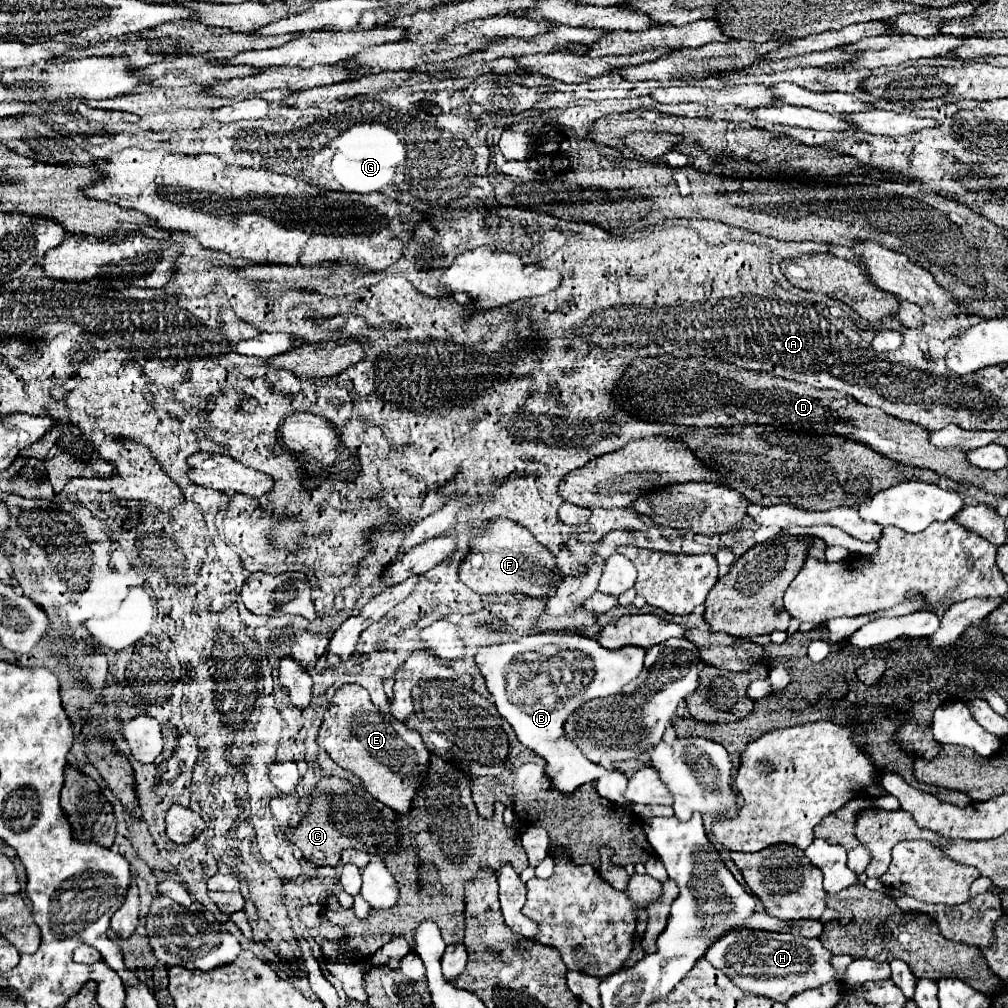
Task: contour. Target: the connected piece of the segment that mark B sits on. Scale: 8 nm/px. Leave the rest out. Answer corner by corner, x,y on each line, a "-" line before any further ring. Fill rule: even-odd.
546,631
484,647
474,655
474,661
498,713
512,725
520,743
546,761
546,775
556,785
556,791
574,793
584,783
596,783
600,797
626,807
624,791
628,779
618,771
606,771
590,763
576,743
564,737
564,721
582,703
620,693
642,671
644,655
646,649
636,645
610,651
600,647
596,639
584,635

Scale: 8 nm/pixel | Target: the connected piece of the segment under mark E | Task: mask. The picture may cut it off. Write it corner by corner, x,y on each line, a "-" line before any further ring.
344,685
336,691
328,711
322,717
316,741
334,763
360,777
362,785
372,797
376,797
396,813
410,811
416,787
428,773
430,753
422,743
418,731
408,729
390,713
374,709
364,687

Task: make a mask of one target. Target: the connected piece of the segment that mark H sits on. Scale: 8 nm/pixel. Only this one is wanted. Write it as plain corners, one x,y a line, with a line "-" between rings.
750,929
730,931
712,943
712,947
706,951
706,959
714,967
724,971
740,989
760,993
762,997
776,1001
776,1003
786,1003
798,991
814,989
814,987
820,987
828,981
834,981
834,969
830,963
832,953
820,943
820,939
792,937
790,933
770,933
770,931
750,931

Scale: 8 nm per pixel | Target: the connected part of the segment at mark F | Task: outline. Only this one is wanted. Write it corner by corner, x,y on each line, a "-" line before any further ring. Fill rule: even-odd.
496,517
494,521
480,523
482,531
472,535
470,551
458,567
460,581
472,591
484,593
524,593
528,597
546,597
554,589
554,581
560,579
560,569
554,555
542,547
528,529
506,519

